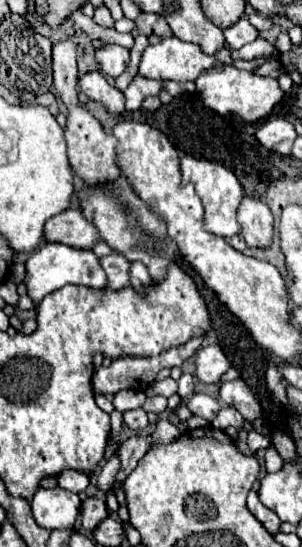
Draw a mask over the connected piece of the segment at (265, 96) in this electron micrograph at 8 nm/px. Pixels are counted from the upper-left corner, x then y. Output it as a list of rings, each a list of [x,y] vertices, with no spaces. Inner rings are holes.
[[[226,67],[224,71],[214,71],[214,73],[202,73],[196,79],[196,91],[206,107],[214,109],[220,115],[236,113],[246,123],[254,123],[258,119],[268,117],[272,109],[286,99],[286,93],[280,89],[274,77],[262,77],[250,71],[240,71],[236,67]]]

